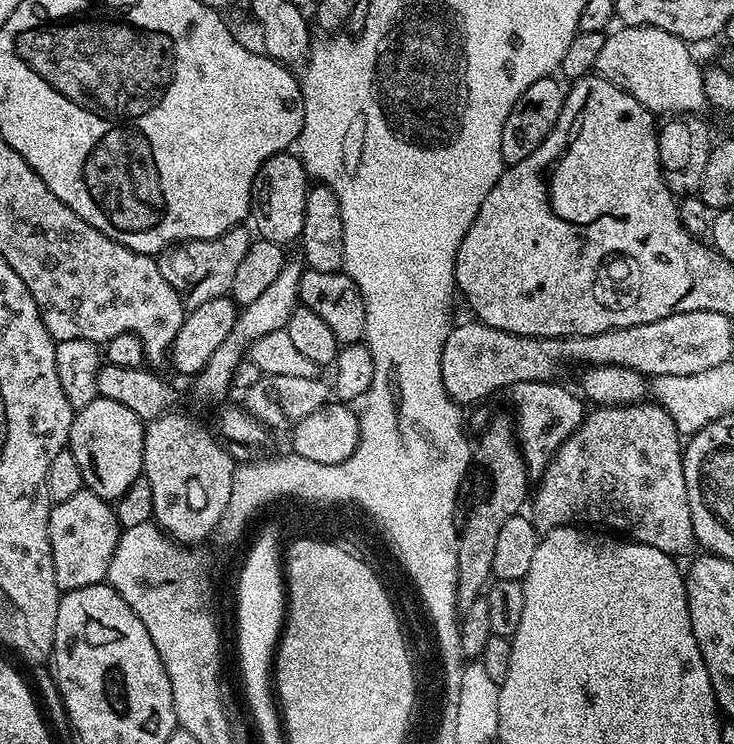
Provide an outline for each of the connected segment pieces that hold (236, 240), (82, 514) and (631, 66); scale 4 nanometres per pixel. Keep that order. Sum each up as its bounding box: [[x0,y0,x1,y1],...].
[[158,226,253,310],[48,490,121,593],[595,24,708,114]]

